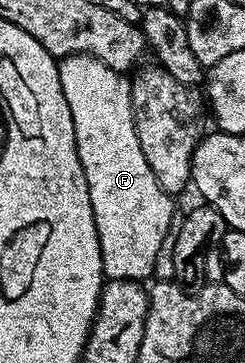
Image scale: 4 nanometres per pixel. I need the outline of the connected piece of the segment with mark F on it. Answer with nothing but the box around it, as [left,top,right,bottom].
[57,53,174,282]

